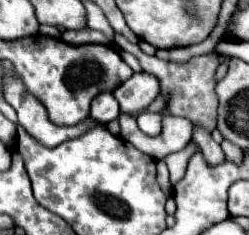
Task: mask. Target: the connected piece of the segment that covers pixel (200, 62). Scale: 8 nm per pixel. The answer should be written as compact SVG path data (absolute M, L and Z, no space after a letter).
M114 33L114 41L124 51L134 53L146 73L152 73L160 79L162 93L168 97L168 113L170 115L186 117L194 125L204 125L210 131L216 127L216 91L214 91L214 87L216 87L216 69L220 65L220 55L218 53L200 55L200 57L190 59L188 63L172 63L172 61L162 61L158 57L142 53L136 43L128 43L128 39L122 37L120 33Z

